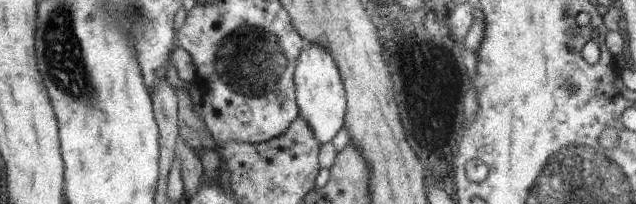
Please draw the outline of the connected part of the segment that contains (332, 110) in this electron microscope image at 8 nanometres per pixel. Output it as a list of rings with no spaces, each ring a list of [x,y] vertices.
[[[303,40],[301,53],[295,64],[293,79],[300,116],[306,119],[306,124],[314,132],[314,138],[321,145],[330,143],[344,126],[347,106],[344,85],[334,57],[326,52],[326,48],[318,46],[310,40]]]

